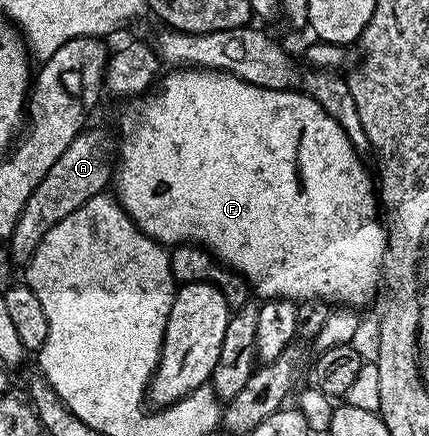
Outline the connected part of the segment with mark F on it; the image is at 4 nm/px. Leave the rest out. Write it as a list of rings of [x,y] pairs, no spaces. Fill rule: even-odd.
[[[172,68],[167,71],[169,74],[159,79],[158,85],[151,92],[143,93],[137,97],[133,97],[128,107],[124,110],[124,115],[120,118],[120,163],[117,161],[114,166],[114,191],[115,197],[118,199],[120,207],[132,217],[132,222],[146,236],[150,236],[155,242],[159,242],[165,248],[174,246],[183,246],[185,244],[195,244],[204,247],[213,258],[217,258],[219,262],[230,267],[248,281],[249,287],[253,291],[256,290],[261,295],[261,299],[269,298],[290,298],[296,302],[305,302],[306,300],[322,300],[329,304],[335,304],[340,308],[361,308],[372,297],[375,299],[376,286],[381,285],[382,271],[384,268],[384,254],[388,250],[388,232],[385,223],[382,221],[381,215],[378,213],[378,186],[368,175],[368,170],[364,167],[361,151],[357,150],[356,145],[346,136],[346,132],[342,128],[342,124],[338,124],[338,120],[334,120],[334,116],[330,116],[330,112],[326,112],[326,108],[322,108],[322,104],[318,104],[318,100],[311,98],[309,94],[305,94],[299,88],[291,90],[275,90],[274,88],[266,88],[265,86],[255,86],[241,78],[235,78],[233,74],[227,74],[225,70],[202,70],[199,68]]]

